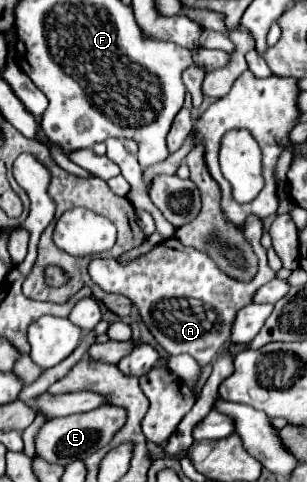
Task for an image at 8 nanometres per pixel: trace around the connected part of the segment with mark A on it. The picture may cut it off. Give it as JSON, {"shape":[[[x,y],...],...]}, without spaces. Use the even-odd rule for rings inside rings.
{"shape":[[[250,219],[244,237],[258,255],[258,273],[246,283],[228,277],[208,253],[186,247],[176,237],[160,241],[152,251],[124,267],[118,265],[116,259],[94,257],[90,261],[90,277],[104,291],[122,293],[132,299],[148,331],[170,355],[188,353],[198,361],[198,365],[206,365],[230,339],[230,323],[234,321],[236,311],[246,303],[252,303],[254,291],[276,277],[268,267],[266,249],[260,245],[262,221]]]}

